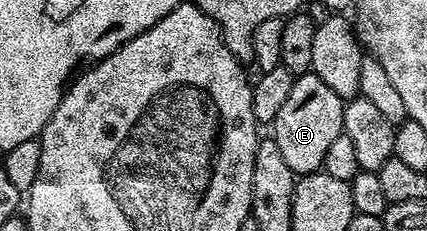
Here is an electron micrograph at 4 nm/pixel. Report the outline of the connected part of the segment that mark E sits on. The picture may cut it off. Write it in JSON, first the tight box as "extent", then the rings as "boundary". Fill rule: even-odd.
{"extent":[272,72,344,174],"boundary":[[[305,72],[295,79],[284,106],[280,106],[280,114],[276,114],[272,125],[272,138],[276,146],[280,146],[280,158],[288,162],[295,174],[317,172],[324,162],[324,154],[332,147],[336,137],[343,135],[342,110],[344,101],[320,82],[314,72]]]}

